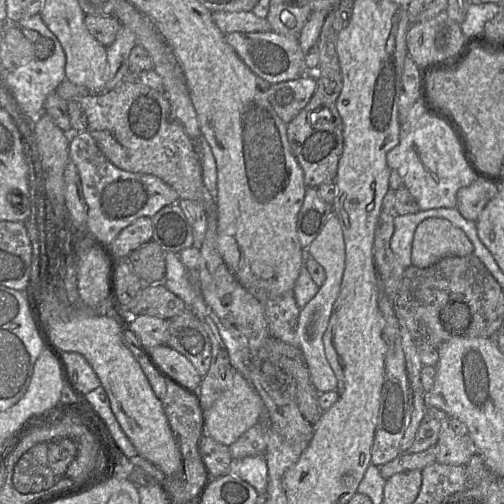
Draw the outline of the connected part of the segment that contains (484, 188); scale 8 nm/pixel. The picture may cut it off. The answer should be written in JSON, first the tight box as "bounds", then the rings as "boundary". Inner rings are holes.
{"bounds":[456,178,497,222],"boundary":[[[476,178],[472,184],[458,190],[456,208],[465,219],[475,222],[497,193],[497,184]]]}

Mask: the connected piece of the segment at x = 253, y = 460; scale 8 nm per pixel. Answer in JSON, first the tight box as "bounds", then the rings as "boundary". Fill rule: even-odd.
{"bounds":[229,456,268,496],"boundary":[[[264,456],[232,459],[229,472],[250,484],[260,496],[264,496],[268,486],[268,469]]]}

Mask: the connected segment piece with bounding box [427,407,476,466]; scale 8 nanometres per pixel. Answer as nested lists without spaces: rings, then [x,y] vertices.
[[[427,407],[427,415],[439,421],[441,425],[436,462],[446,465],[466,465],[476,453],[476,448],[470,436],[456,435],[450,427],[450,417],[436,407]]]

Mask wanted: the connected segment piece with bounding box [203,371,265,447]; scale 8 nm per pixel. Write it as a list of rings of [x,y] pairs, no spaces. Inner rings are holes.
[[[237,371],[234,372],[230,386],[213,403],[211,408],[203,412],[203,436],[208,435],[215,441],[230,446],[249,428],[264,419],[265,406],[250,383]]]

